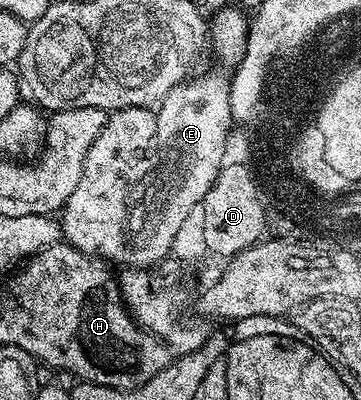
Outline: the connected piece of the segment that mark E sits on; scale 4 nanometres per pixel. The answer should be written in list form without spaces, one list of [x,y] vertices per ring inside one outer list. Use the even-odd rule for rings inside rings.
[[[201,74],[198,78],[190,77],[188,80],[180,82],[171,91],[169,97],[162,100],[156,108],[146,108],[144,106],[132,106],[124,111],[114,110],[105,119],[103,132],[91,144],[91,148],[85,157],[83,164],[83,176],[79,178],[79,185],[75,192],[65,202],[59,214],[59,230],[63,235],[64,241],[76,250],[82,250],[84,254],[93,254],[97,258],[104,258],[110,264],[121,266],[153,266],[160,258],[169,258],[171,254],[172,241],[179,233],[187,214],[191,208],[204,203],[207,192],[213,184],[217,182],[217,174],[220,173],[222,166],[226,165],[224,158],[224,145],[226,143],[226,127],[231,123],[231,116],[234,114],[229,99],[229,85],[231,78],[225,74]]]

